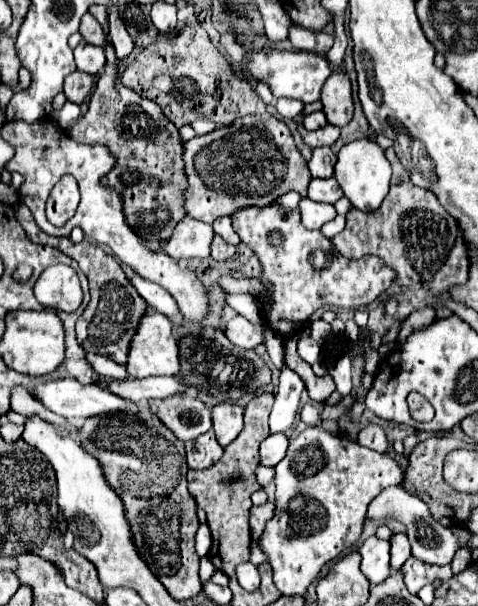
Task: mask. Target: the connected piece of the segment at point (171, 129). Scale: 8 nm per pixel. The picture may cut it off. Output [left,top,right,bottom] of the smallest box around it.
[68,51,186,245]

